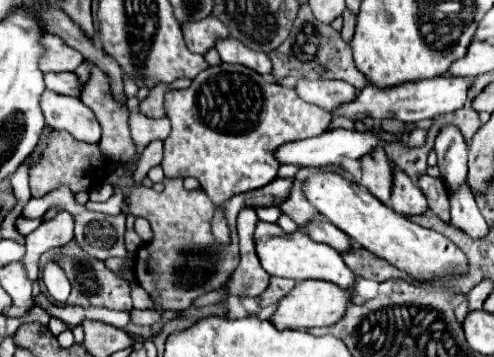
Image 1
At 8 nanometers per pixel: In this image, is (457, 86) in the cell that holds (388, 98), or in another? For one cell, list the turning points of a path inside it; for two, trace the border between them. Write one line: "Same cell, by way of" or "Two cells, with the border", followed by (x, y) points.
Same cell, by way of (412, 104)

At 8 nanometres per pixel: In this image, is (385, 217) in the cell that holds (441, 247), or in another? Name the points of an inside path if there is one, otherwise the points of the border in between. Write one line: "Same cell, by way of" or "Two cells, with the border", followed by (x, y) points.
Same cell, by way of (431, 253)

